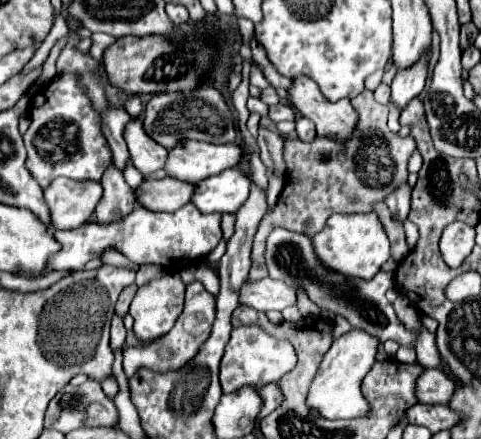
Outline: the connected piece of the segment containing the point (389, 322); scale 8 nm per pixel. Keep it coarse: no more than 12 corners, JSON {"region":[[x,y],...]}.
{"region":[[275,227],[271,279],[305,291],[353,329],[415,345],[385,297],[393,273],[331,271],[311,237]]}

